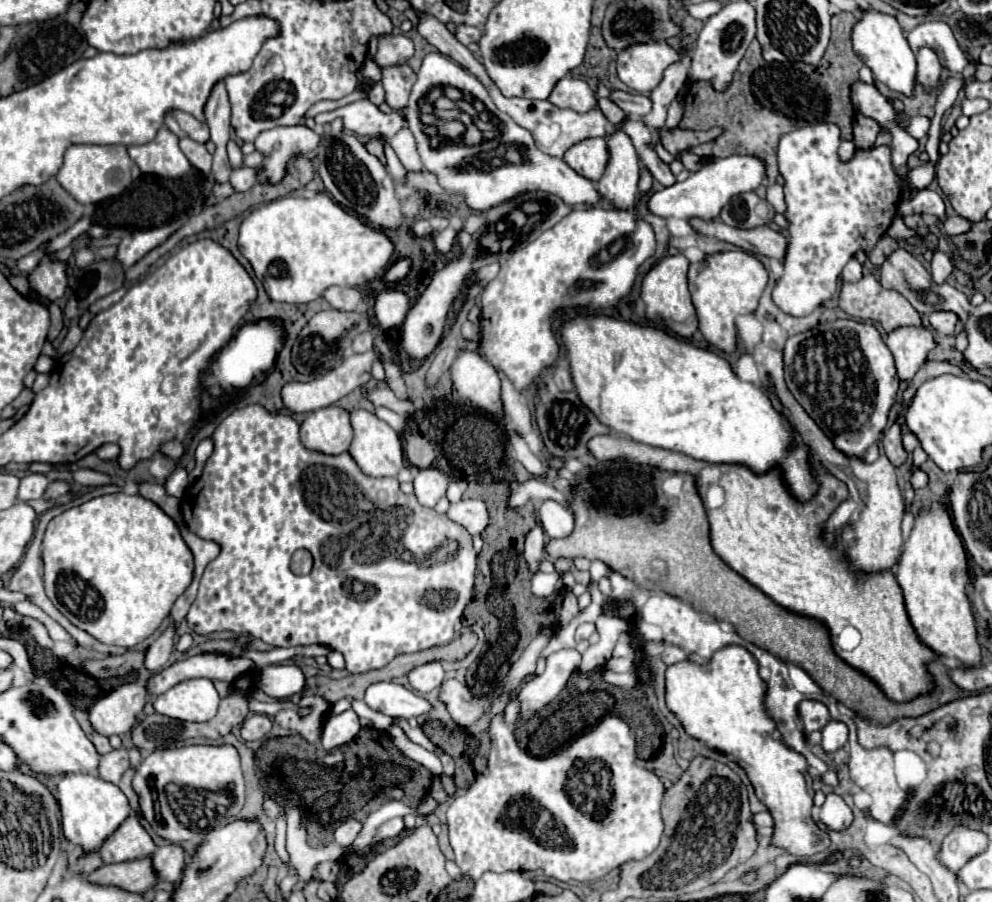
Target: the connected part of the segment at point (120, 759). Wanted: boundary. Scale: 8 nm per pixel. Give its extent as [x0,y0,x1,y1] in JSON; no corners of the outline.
[98,748,130,784]

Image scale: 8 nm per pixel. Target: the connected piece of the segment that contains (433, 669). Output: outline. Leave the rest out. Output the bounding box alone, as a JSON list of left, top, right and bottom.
[408,662,444,692]

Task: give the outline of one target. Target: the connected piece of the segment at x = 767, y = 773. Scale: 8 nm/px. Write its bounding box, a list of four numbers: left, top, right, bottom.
[666,646,826,856]

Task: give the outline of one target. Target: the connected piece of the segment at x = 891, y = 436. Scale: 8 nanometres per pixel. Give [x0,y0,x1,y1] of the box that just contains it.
[882,422,908,468]

